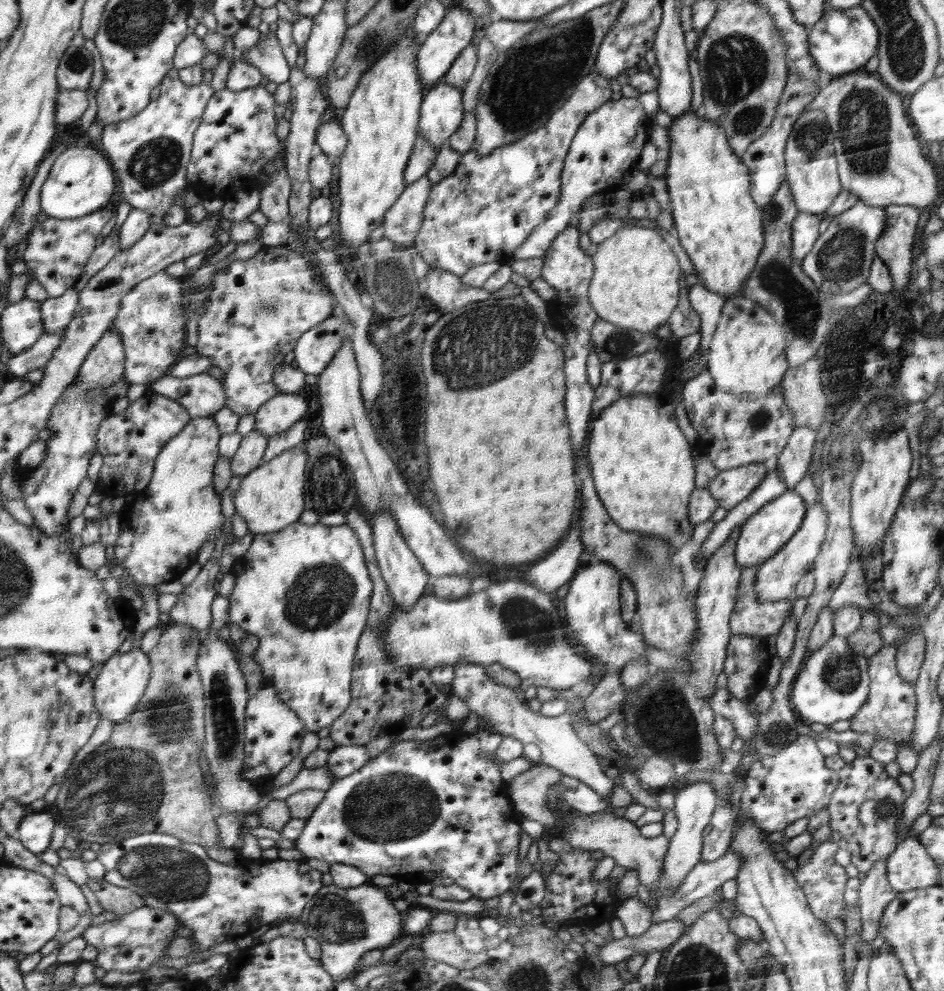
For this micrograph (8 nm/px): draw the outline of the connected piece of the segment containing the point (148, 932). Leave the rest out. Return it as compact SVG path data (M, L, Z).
M142 905L140 908L106 921L102 925L90 925L81 937L98 949L100 956L91 963L104 970L119 970L120 972L146 971L151 964L165 956L167 946L175 939L174 932L180 928L179 920L170 911L150 908Z

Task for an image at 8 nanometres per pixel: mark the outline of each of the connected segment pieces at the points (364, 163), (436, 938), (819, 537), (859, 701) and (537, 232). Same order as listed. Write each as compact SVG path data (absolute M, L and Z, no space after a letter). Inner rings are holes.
M411 27L405 35L390 47L383 57L360 77L348 105L339 115L338 122L347 134L347 149L340 160L340 198L338 240L344 239L344 245L350 250L358 250L370 241L370 233L384 223L391 206L406 190L406 164L411 160L410 152L418 142L418 118L422 118L420 104L423 104L422 81L419 79L418 45L414 43L416 32Z
M426 933L419 941L423 956L458 966L459 970L472 970L488 961L486 952L474 954L464 950L460 939L453 933Z
M818 502L811 506L804 515L800 528L792 535L786 544L775 555L767 558L757 568L757 579L753 589L756 602L770 602L788 599L795 593L798 581L806 573L810 573L814 559L824 542L828 517L825 506Z
M830 636L824 648L818 648L814 656L802 665L791 688L789 700L800 718L807 724L821 723L832 725L841 720L851 719L869 695L870 677L868 674L868 659L860 654L854 654L844 636Z
M622 97L616 101L610 100L603 107L592 112L580 124L580 129L576 132L564 161L560 178L559 203L550 210L548 220L538 224L505 263L513 269L512 264L517 260L544 256L550 250L555 238L562 232L560 228L570 224L570 218L582 210L582 204L590 196L594 196L596 192L600 192L610 184L616 184L614 180L622 180L624 174L634 168L646 140L648 140L648 118L637 98Z

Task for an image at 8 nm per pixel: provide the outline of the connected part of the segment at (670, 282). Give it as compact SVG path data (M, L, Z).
M626 226L600 243L591 258L595 272L590 301L599 318L622 328L656 335L654 331L669 320L680 298L680 266L662 235L652 228Z

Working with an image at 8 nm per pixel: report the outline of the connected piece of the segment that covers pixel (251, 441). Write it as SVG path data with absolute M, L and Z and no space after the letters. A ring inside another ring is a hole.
M256 430L242 437L238 450L231 458L231 471L234 476L246 476L261 465L268 439Z

